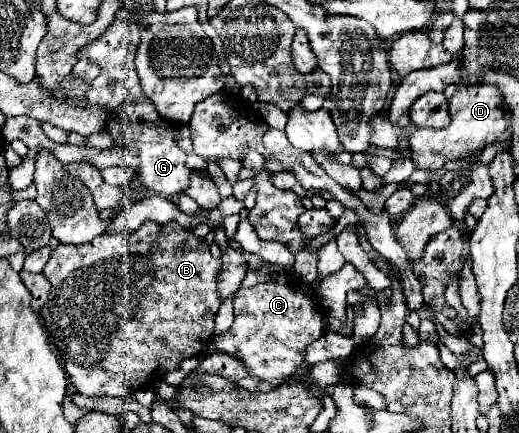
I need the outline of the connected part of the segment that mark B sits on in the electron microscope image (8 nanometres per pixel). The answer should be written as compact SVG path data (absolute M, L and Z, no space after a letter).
M181 229L181 231L157 231L157 233L147 233L137 237L137 233L119 233L119 235L99 235L93 241L85 243L85 245L59 245L45 269L43 275L49 279L51 283L51 293L49 293L49 301L41 311L45 329L49 333L49 343L55 351L55 355L59 357L59 363L63 365L65 373L69 375L71 383L75 385L77 393L81 393L83 397L125 397L131 395L133 391L141 389L141 387L153 387L155 381L159 377L163 377L163 373L177 369L179 363L187 357L197 357L207 353L211 335L213 335L213 327L215 327L215 315L217 309L221 305L221 295L217 291L219 285L219 271L221 271L221 257L213 257L205 239L193 235L193 231Z

